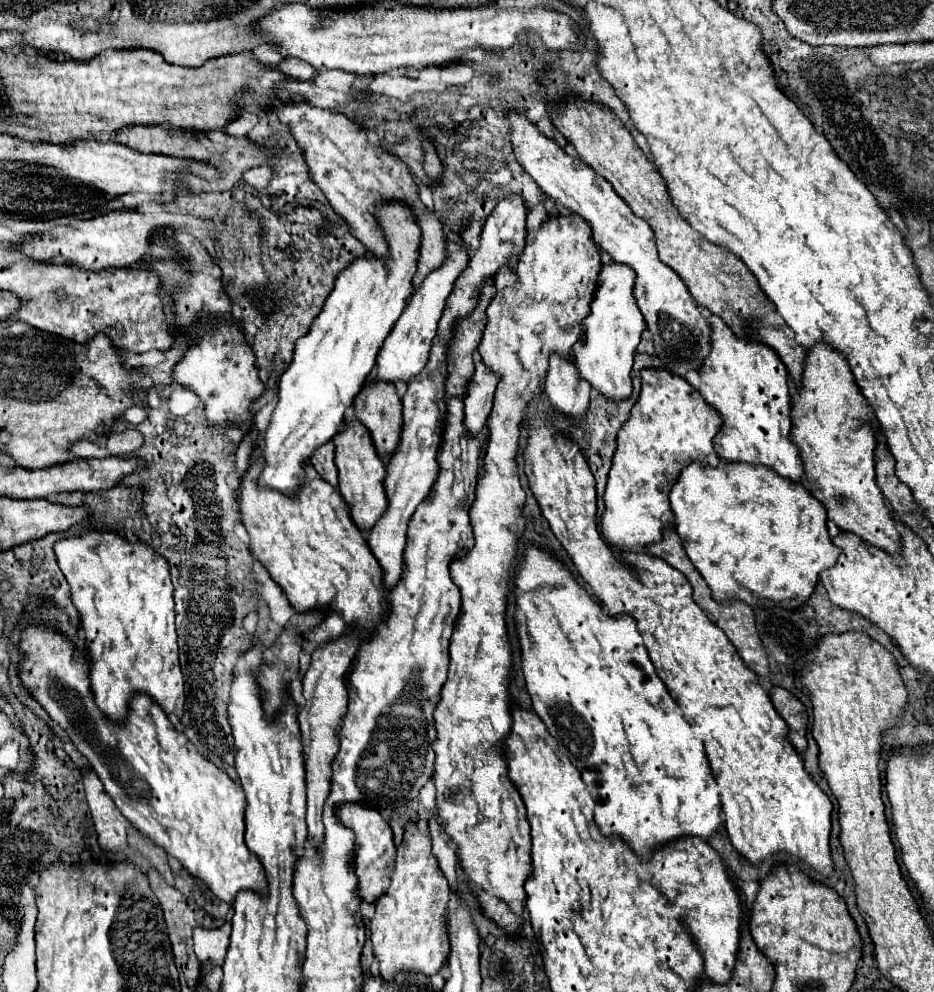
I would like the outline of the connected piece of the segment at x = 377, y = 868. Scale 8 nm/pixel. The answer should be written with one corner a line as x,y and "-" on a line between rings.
343,803
337,807
337,819
351,827
355,833
355,847
353,847
353,871
357,875
357,893
363,901
375,903
385,889
389,887
389,875
393,873
393,859
395,859
395,843
393,831
389,823
381,817
377,809
363,807
357,803

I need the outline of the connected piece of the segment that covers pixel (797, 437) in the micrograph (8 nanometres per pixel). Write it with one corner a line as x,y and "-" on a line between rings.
817,343
817,347
807,349
807,361
805,371
801,379
801,387
791,397
791,441
799,449
799,457
803,461
805,469
805,481
809,491
815,499
823,503
827,509
827,517
835,521
835,525
843,531
851,531
865,539
867,543
881,547
889,553
897,553
899,545
899,533
893,525
891,511
885,505
885,499
881,495
881,489
875,483
875,433
879,429
879,423
873,415
873,409
867,405
865,397
861,395
853,373
849,369
847,359
833,351
833,347
825,347
825,343

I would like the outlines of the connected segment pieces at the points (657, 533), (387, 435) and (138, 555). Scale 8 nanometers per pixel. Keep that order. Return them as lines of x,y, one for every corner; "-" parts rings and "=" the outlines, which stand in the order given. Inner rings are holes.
643,369
641,371
641,395
631,409
629,419
621,425
617,433
617,449
613,455
613,467
609,471
609,481
605,489
605,511
601,515
601,529
617,551
645,547
649,543
663,539
663,529
673,525
675,517
669,509
669,491
675,485
681,469
691,461
719,465
719,457
713,449
713,437
717,435
723,419
717,415
717,409
705,403
699,391
695,391
685,379
673,375
669,369
=
373,379
367,381
353,401
353,411
355,417
371,431
379,455
391,455
391,451
397,449
403,427
401,399
395,391
395,385
373,383
=
87,531
79,537
61,539
55,543
55,555
61,571
71,585
73,603
85,629
87,653
91,659
89,677
97,707
109,719
125,719
125,711
129,711
129,699
135,695
135,691
143,691
153,697
165,709
165,713
175,713
181,717
185,705
185,689
182,669
179,667
173,585
167,559
151,551
149,545
141,541
131,543
113,531

